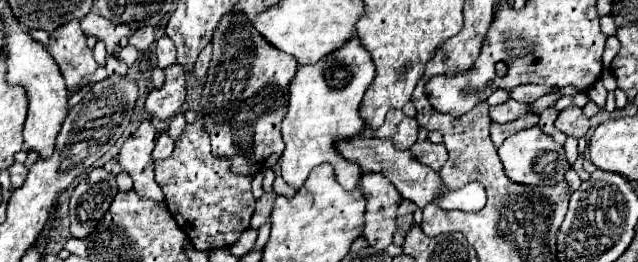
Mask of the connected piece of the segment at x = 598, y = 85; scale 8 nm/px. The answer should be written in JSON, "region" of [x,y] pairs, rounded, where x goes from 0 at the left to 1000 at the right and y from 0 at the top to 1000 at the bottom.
{"region":[[[937,305],[923,344],[920,363],[925,382],[929,382],[939,405],[939,412],[947,412],[950,397],[953,347],[945,328],[944,309]]]}

